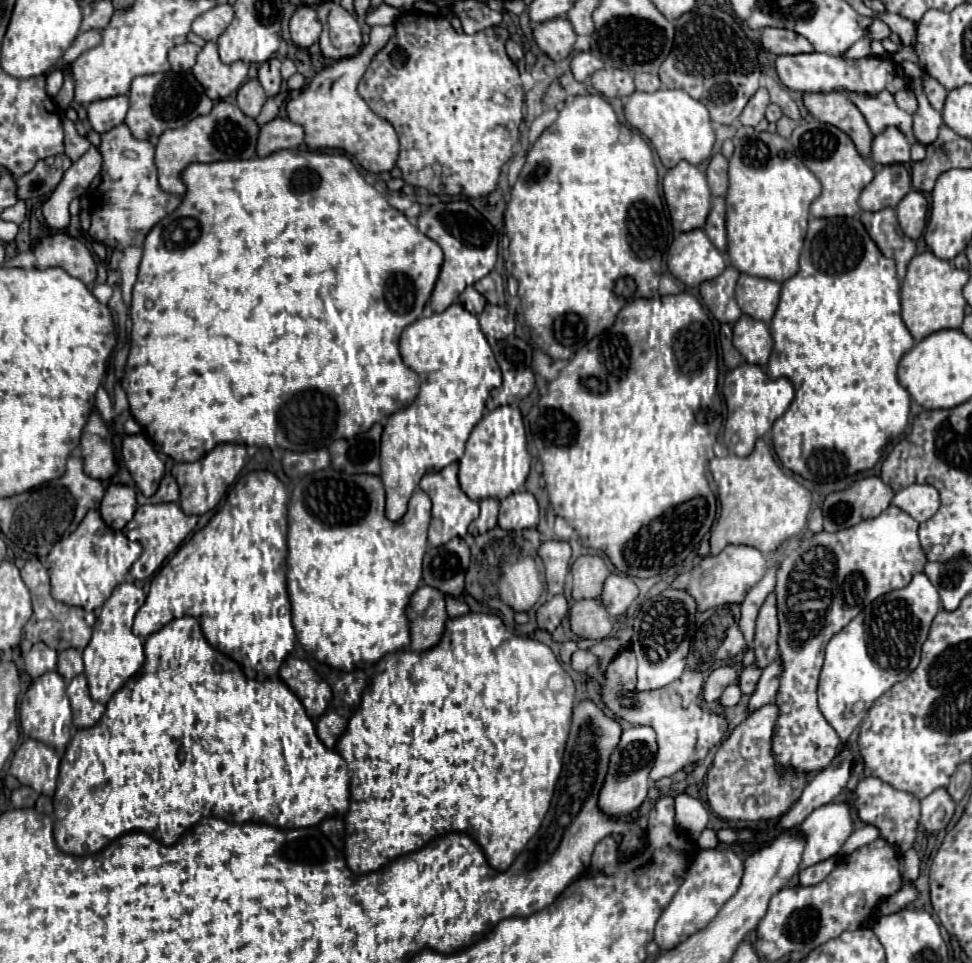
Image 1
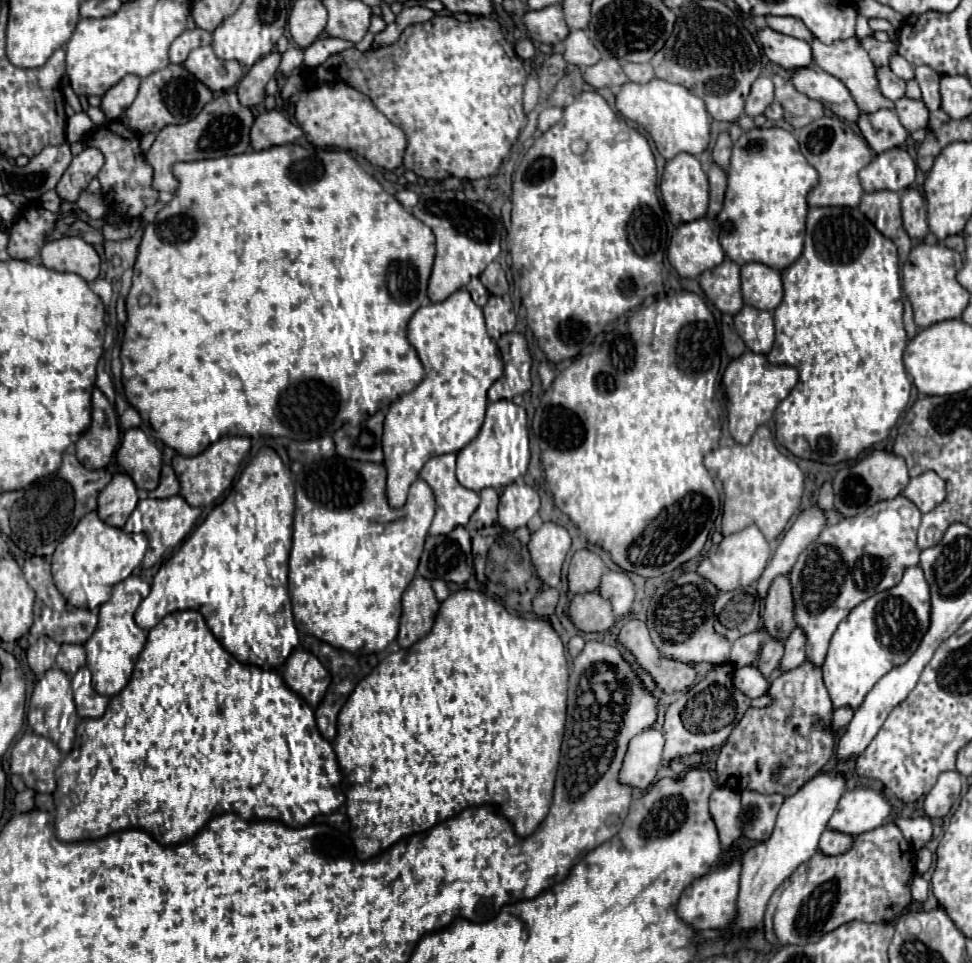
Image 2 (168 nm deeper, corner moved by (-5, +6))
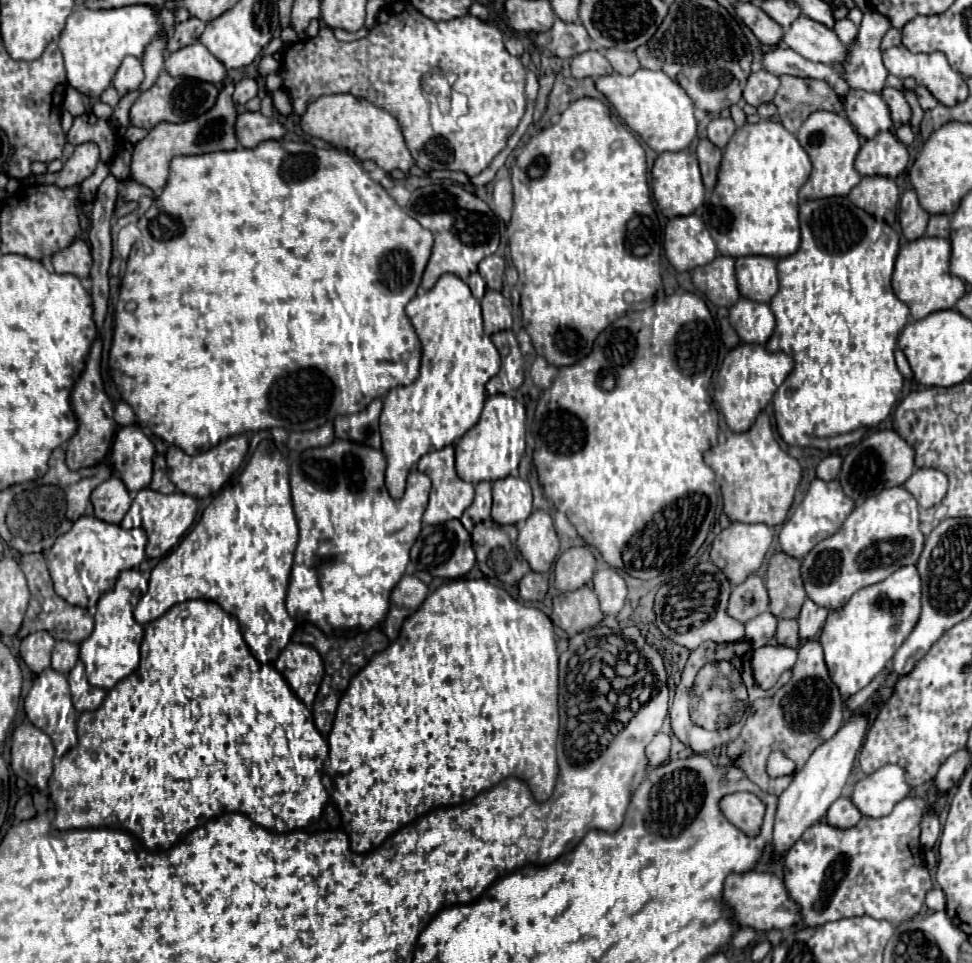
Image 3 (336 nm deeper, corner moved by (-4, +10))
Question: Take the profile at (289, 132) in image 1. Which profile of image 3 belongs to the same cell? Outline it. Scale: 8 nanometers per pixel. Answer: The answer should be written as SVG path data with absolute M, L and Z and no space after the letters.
M246 111L238 115L236 133L242 147L254 147L268 139L282 139L286 135L286 127L276 117Z

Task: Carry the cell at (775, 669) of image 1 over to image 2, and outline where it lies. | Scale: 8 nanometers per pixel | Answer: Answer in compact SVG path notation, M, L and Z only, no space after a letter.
M795 627L793 633L787 637L785 641L785 655L781 661L781 669L789 671L799 667L805 661L805 637L803 637L803 629Z

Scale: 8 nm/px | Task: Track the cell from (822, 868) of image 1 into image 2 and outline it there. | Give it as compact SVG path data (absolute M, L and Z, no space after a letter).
M825 829L819 841L819 851L823 851L825 855L841 855L851 847L851 843L853 843L851 835L839 833L835 829Z

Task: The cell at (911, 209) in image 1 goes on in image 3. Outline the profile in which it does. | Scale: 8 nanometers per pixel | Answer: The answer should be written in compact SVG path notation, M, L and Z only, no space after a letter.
M908 189L908 191L902 195L898 219L900 219L900 225L902 225L902 233L904 233L904 237L906 237L908 241L914 241L914 239L924 237L930 215L920 207L914 189Z

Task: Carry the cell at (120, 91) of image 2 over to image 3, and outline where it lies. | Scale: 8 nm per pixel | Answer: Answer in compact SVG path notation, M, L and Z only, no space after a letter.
M126 57L120 65L120 69L114 75L112 85L116 87L118 95L124 97L130 91L138 91L140 83L144 81L144 71L142 71L142 63L136 57Z

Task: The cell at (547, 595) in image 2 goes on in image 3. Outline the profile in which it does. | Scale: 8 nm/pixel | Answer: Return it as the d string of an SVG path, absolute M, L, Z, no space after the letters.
M534 571L524 575L518 587L520 587L520 597L524 601L544 601L548 595L548 581L544 579L544 575Z

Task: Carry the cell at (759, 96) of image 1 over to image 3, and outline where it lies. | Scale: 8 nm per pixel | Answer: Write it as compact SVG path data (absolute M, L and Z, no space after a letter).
M764 69L758 71L758 73L752 73L748 77L746 87L744 87L744 99L752 107L768 103L776 95L778 85L780 85L778 77L772 75L772 73L768 73L768 71L764 71Z

